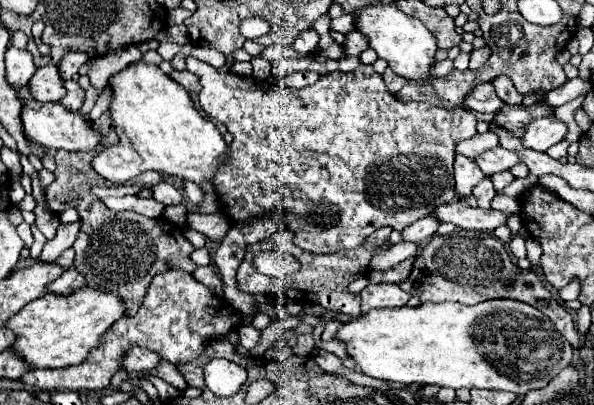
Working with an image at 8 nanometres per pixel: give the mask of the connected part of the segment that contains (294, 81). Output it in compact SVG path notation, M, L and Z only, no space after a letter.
M306 71L306 73L292 73L292 75L284 77L282 83L284 83L286 87L290 87L290 89L300 89L300 87L308 87L308 85L316 83L318 77L320 77L318 73L308 73L308 71Z

